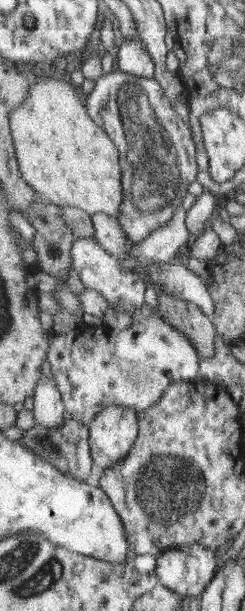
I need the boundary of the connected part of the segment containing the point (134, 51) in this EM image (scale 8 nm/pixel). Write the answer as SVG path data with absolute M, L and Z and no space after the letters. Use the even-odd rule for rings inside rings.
M137 33L135 39L129 39L129 41L124 41L123 38L118 51L118 60L118 68L125 73L149 79L155 76L155 60L140 33Z

